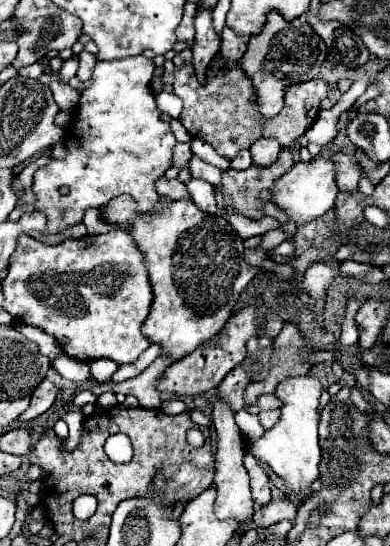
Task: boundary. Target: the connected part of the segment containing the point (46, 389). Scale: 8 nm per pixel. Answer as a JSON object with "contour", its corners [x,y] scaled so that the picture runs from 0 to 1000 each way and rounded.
{"contour":[[[113,696],[82,722],[82,736],[77,744],[67,747],[67,755],[51,762],[51,769],[82,769],[82,766],[97,766],[103,758],[113,758],[144,733],[144,722],[149,722],[149,711],[128,700],[128,696]]]}

